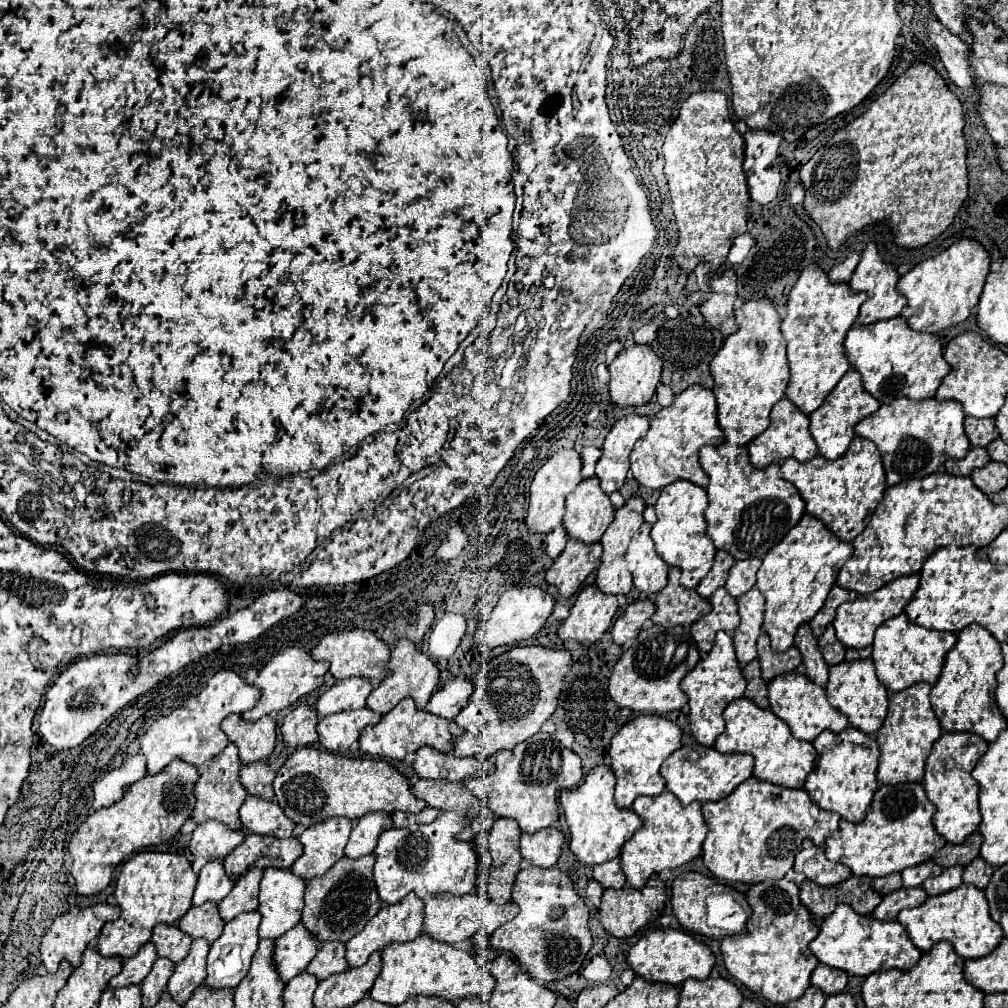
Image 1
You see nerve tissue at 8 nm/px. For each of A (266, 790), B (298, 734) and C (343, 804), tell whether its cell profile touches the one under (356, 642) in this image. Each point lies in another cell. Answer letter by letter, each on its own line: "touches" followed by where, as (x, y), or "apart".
A: apart
B: apart
C: apart

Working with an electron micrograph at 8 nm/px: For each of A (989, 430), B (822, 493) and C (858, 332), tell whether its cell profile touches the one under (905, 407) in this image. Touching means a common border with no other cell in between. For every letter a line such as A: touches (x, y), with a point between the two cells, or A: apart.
A: touches (964, 431)
B: touches (879, 453)
C: touches (907, 398)

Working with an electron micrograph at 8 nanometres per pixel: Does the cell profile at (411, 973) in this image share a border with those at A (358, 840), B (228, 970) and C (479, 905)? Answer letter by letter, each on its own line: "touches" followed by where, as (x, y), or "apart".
A: apart
B: apart
C: touches (437, 940)

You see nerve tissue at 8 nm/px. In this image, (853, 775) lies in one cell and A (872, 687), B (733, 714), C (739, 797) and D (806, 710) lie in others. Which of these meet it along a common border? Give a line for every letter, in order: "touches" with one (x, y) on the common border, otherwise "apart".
A: touches (861, 730)
B: touches (814, 765)
C: touches (819, 806)
D: touches (830, 731)

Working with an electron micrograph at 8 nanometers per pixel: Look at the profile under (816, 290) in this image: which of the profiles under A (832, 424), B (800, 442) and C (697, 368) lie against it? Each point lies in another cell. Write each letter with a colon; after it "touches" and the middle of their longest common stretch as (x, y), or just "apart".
A: touches (829, 392)
B: touches (796, 406)
C: apart

